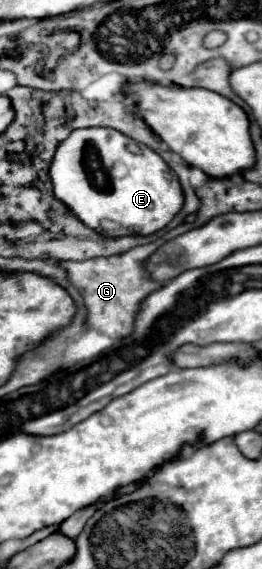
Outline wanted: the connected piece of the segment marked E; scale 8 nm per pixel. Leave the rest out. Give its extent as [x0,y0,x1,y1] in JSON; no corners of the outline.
[48,129,184,239]

